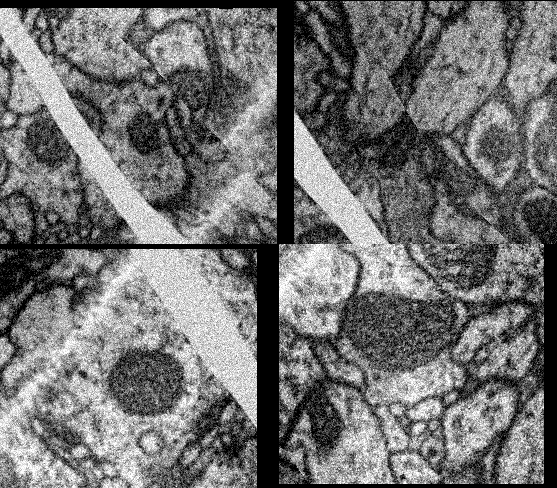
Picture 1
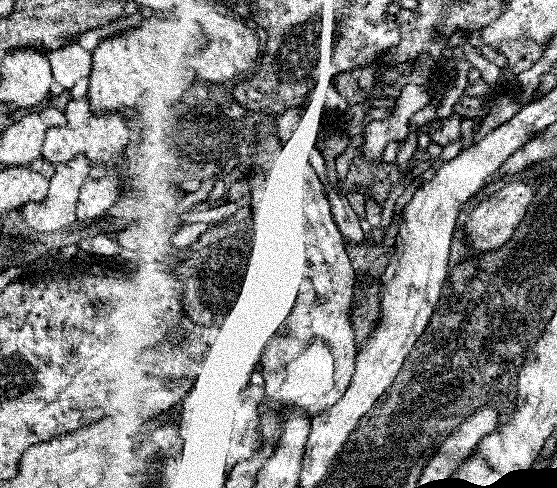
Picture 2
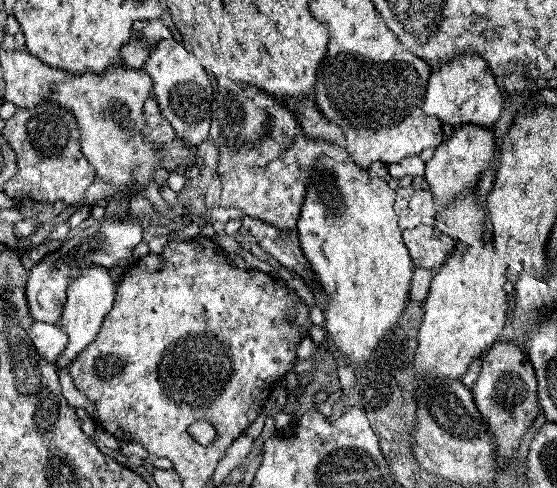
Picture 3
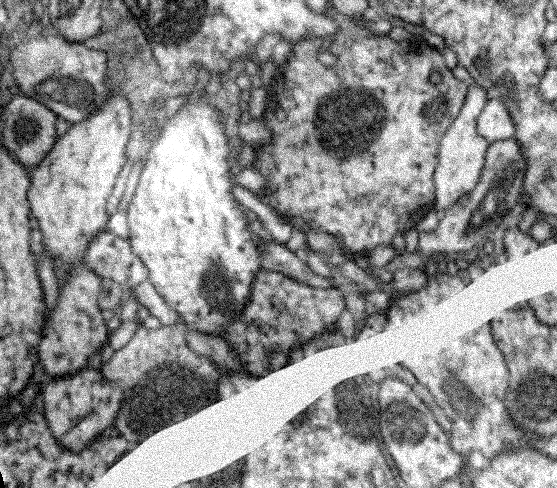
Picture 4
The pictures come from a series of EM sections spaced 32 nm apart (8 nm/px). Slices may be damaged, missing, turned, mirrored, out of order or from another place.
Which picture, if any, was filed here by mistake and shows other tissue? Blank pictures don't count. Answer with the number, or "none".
2

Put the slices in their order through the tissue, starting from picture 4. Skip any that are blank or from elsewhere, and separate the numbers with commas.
4, 1, 3

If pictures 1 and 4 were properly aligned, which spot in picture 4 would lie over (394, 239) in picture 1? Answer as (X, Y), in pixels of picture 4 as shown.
(135, 33)

